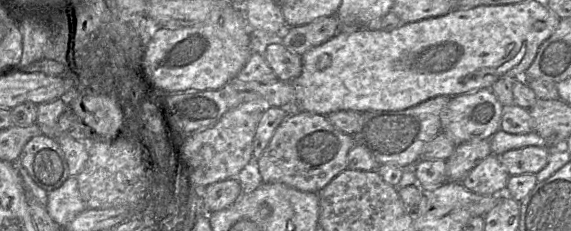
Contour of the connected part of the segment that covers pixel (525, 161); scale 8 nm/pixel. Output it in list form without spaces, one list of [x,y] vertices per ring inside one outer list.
[[[527,146],[509,150],[498,157],[510,176],[535,175],[546,166],[550,152],[548,147]]]

